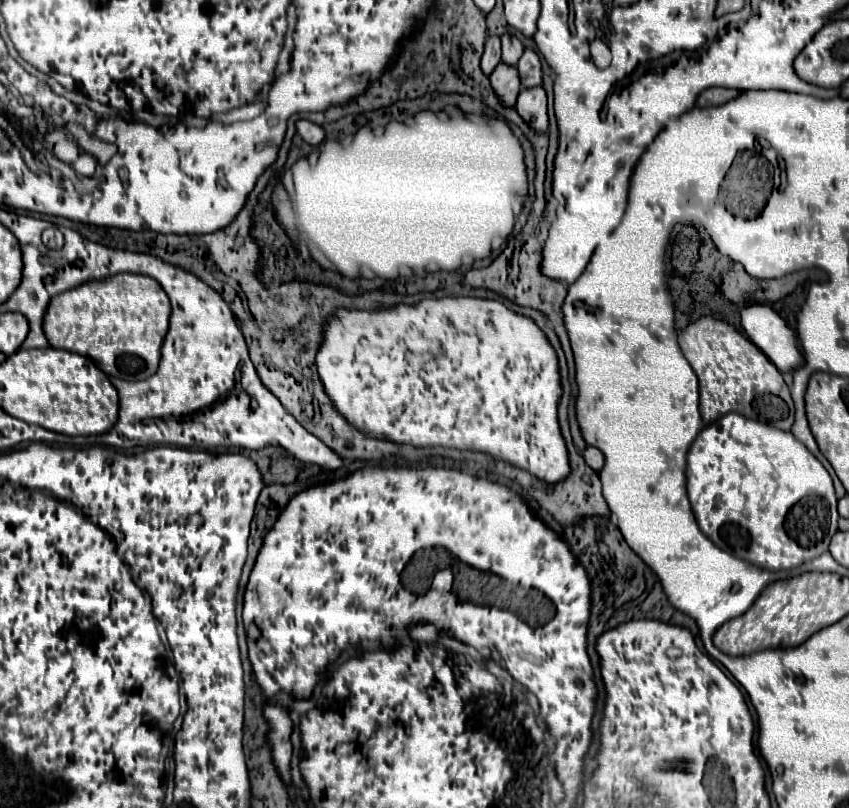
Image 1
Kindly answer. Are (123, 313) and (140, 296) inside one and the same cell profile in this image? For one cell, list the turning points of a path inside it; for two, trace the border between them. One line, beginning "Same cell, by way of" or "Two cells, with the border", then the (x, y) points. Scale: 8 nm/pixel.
Same cell, by way of (131, 304)

